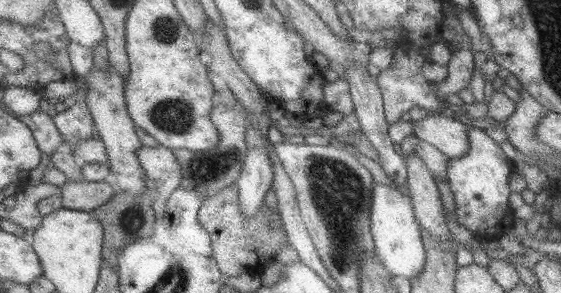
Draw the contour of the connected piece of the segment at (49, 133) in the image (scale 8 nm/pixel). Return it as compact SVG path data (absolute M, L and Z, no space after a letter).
M42 110L18 117L31 129L39 150L47 155L65 148L64 140L54 122L54 117Z

